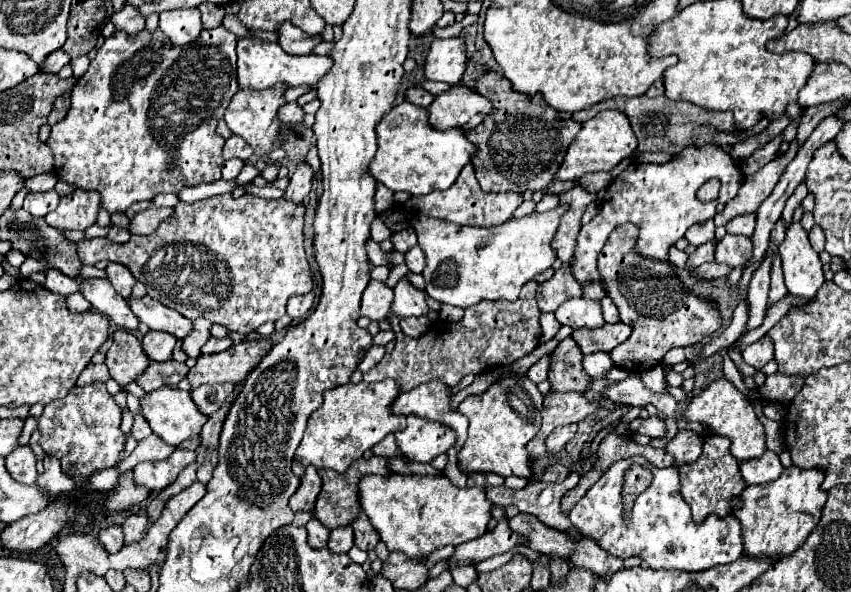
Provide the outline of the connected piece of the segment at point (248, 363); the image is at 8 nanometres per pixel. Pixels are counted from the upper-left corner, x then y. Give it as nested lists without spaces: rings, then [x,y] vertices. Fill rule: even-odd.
[[[253,340],[253,342],[241,342],[237,346],[231,346],[229,350],[221,354],[209,354],[199,356],[195,368],[189,372],[187,380],[193,388],[201,384],[217,384],[217,382],[243,382],[245,376],[269,354],[273,348],[271,340]]]

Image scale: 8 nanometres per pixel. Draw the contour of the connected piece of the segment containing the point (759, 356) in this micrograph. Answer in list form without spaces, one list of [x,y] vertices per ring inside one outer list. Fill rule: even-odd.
[[[763,338],[763,340],[757,340],[757,342],[753,342],[751,346],[747,346],[745,350],[743,350],[743,358],[747,360],[747,364],[751,364],[753,368],[763,368],[767,362],[771,362],[773,360],[773,344],[767,340],[767,338]]]

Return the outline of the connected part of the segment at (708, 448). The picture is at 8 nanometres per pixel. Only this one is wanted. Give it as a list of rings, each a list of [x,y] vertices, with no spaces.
[[[717,434],[705,436],[703,454],[695,462],[679,466],[679,478],[681,478],[681,496],[691,506],[695,522],[703,522],[709,514],[717,516],[731,514],[733,506],[737,506],[735,500],[747,486],[739,474],[739,462],[729,452],[729,438]]]

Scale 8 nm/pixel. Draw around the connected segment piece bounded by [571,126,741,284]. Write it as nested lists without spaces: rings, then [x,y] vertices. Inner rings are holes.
[[[697,126],[695,136],[697,144],[691,148],[685,148],[681,154],[677,154],[673,160],[667,164],[631,164],[625,168],[605,190],[603,194],[603,204],[599,214],[581,228],[579,238],[577,238],[577,248],[575,248],[575,260],[571,264],[573,276],[581,284],[589,280],[601,280],[597,272],[597,256],[609,238],[611,230],[625,224],[633,222],[639,226],[639,242],[637,242],[637,252],[645,258],[653,260],[667,260],[667,250],[673,246],[679,238],[683,238],[685,230],[697,222],[711,220],[717,214],[719,204],[727,204],[735,194],[739,192],[739,180],[741,180],[741,168],[733,164],[729,154],[721,150],[719,146],[711,146],[709,140],[717,132],[713,128]],[[709,178],[719,178],[721,180],[721,190],[719,198],[715,202],[699,202],[695,192],[697,188],[709,180]]]

